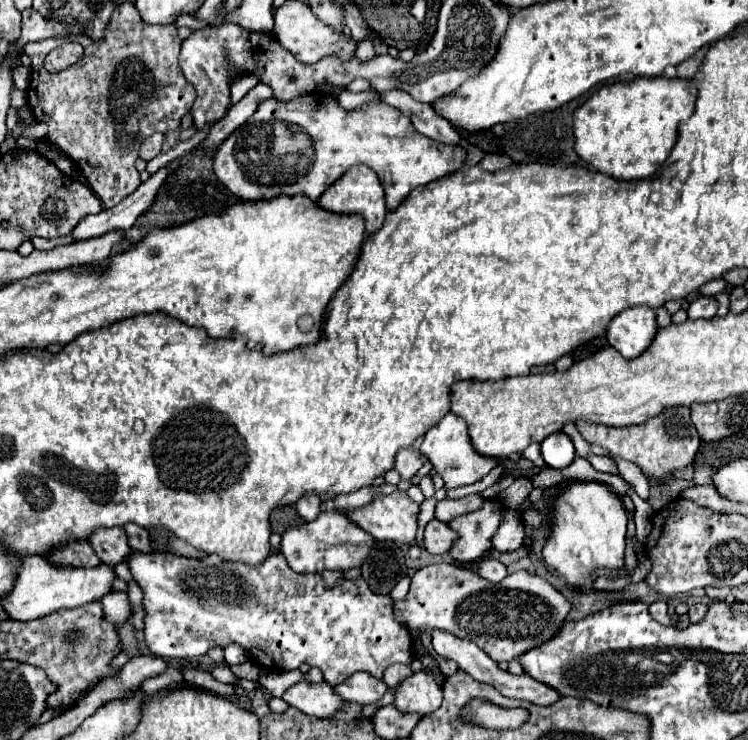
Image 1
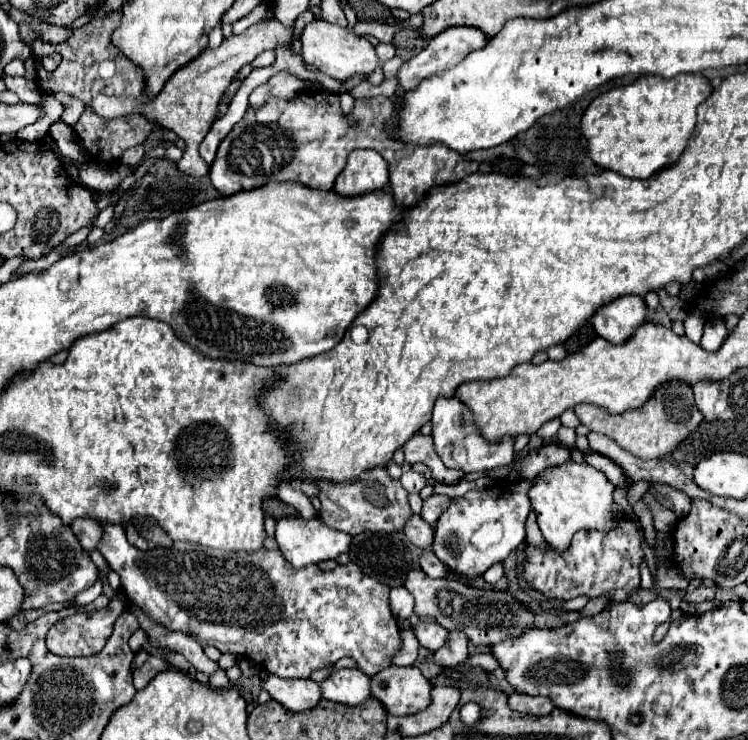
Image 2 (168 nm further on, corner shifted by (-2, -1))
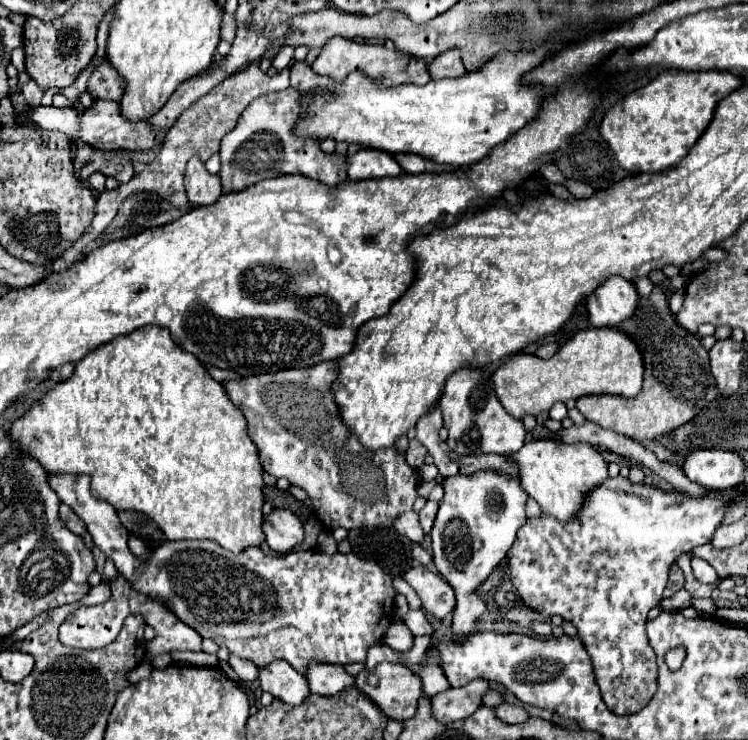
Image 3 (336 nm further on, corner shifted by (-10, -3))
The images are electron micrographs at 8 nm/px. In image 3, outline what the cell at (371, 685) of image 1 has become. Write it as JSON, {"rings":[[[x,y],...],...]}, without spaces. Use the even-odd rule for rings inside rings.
{"rings":[[[316,659],[310,661],[310,667],[304,677],[310,683],[310,691],[318,695],[338,695],[346,687],[354,685],[354,677],[350,677],[342,665],[322,663]]]}

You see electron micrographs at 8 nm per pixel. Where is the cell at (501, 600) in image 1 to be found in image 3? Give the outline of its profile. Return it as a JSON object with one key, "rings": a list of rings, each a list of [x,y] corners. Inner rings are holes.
{"rings":[[[412,567],[404,573],[404,581],[416,591],[416,595],[422,599],[422,609],[438,619],[450,615],[456,607],[454,589],[434,571],[428,571],[428,567]]]}

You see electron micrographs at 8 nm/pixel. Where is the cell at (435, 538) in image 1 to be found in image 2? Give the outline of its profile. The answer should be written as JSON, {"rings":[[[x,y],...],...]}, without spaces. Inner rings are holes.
{"rings":[[[412,515],[412,519],[404,527],[404,533],[416,547],[422,547],[422,549],[430,549],[434,539],[434,527],[422,521],[420,515]]]}

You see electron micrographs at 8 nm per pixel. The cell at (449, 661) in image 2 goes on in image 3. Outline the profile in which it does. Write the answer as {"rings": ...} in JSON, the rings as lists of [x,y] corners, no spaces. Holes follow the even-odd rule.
{"rings":[[[482,471],[482,475],[452,475],[442,481],[442,487],[444,497],[440,499],[432,527],[432,557],[438,573],[456,591],[452,631],[456,637],[466,637],[476,631],[476,621],[486,611],[484,601],[476,597],[476,589],[514,545],[518,529],[526,523],[524,505],[528,495],[518,479],[494,475],[494,471]]]}

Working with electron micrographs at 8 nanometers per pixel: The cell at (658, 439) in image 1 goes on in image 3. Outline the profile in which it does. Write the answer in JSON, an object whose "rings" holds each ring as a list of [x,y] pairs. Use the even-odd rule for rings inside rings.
{"rings":[[[656,285],[650,297],[642,297],[634,315],[618,325],[618,331],[626,333],[638,343],[644,357],[644,383],[642,391],[634,399],[622,395],[584,395],[576,399],[576,409],[604,429],[618,431],[630,439],[656,439],[668,431],[690,421],[700,409],[720,395],[714,377],[710,375],[708,349],[700,345],[700,337],[678,327],[676,317],[668,307],[664,291]]]}

